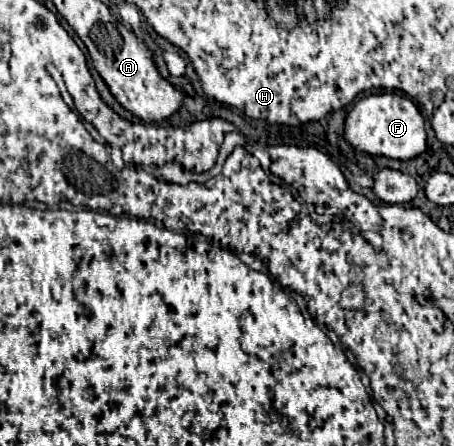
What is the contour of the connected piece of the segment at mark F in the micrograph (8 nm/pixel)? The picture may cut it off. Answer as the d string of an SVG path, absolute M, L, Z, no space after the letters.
M395 93L367 95L359 99L345 117L345 139L357 151L363 151L369 155L383 155L389 159L401 159L401 161L421 155L427 147L425 121L419 109L413 105L411 99Z

